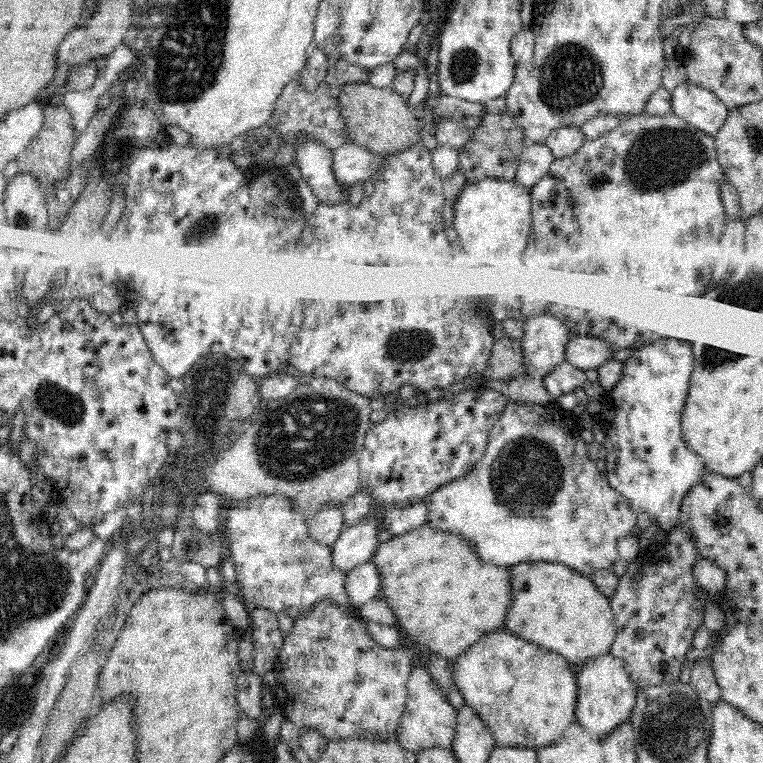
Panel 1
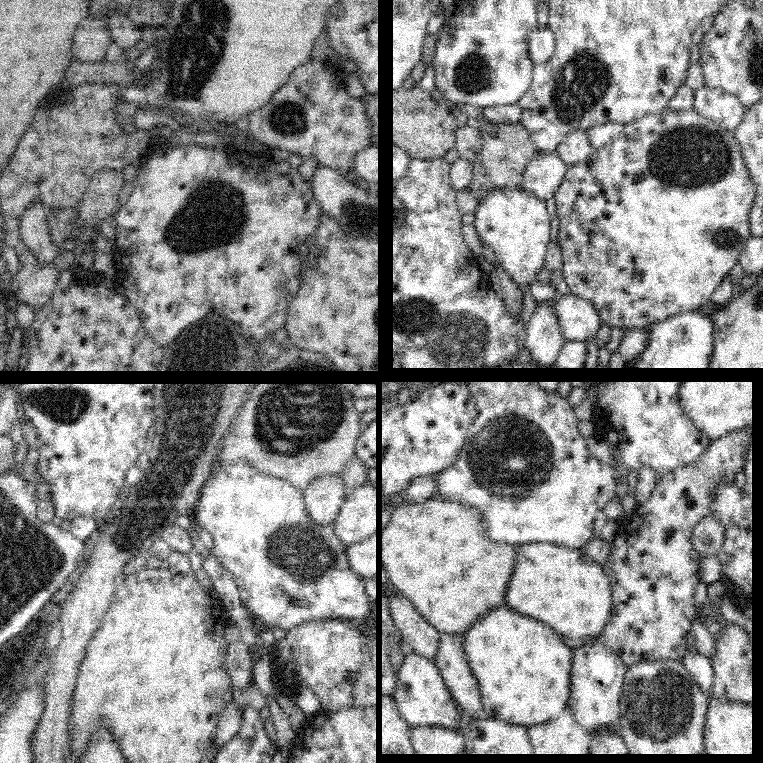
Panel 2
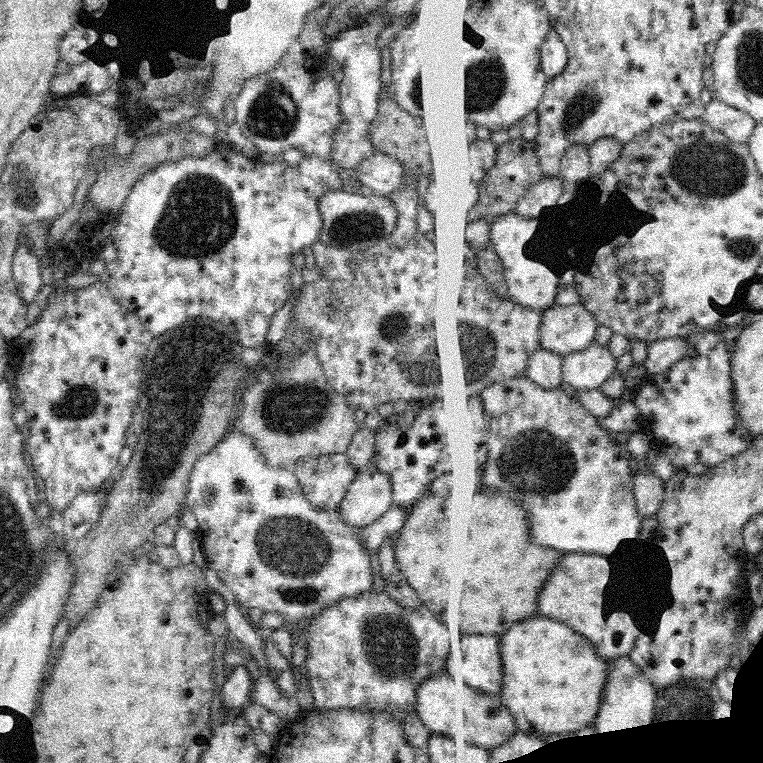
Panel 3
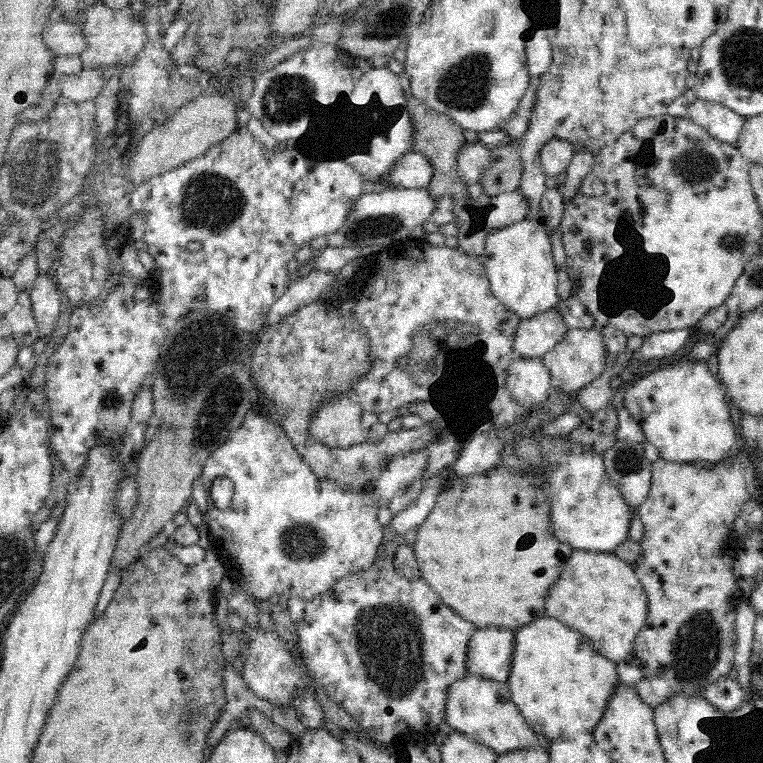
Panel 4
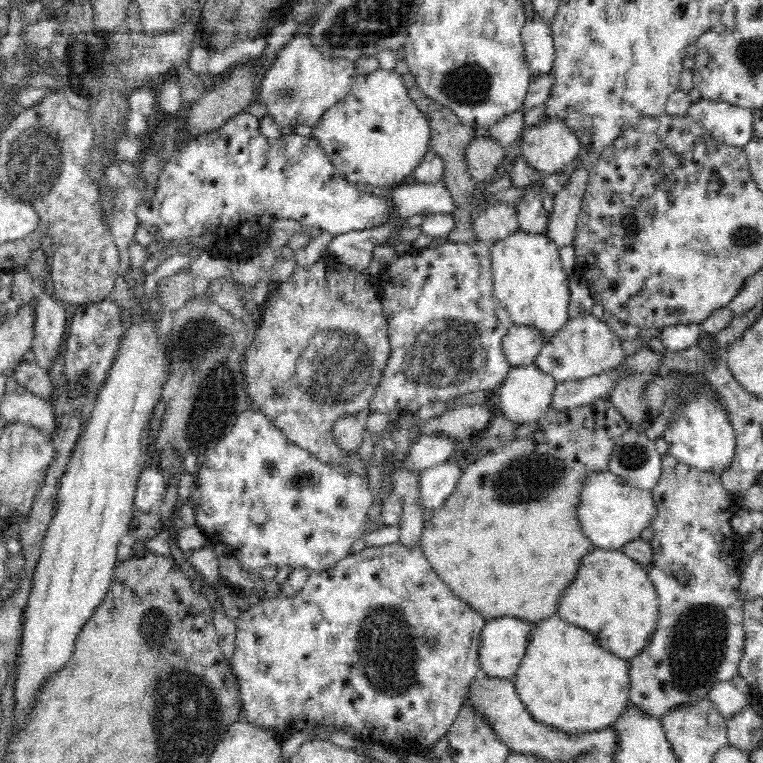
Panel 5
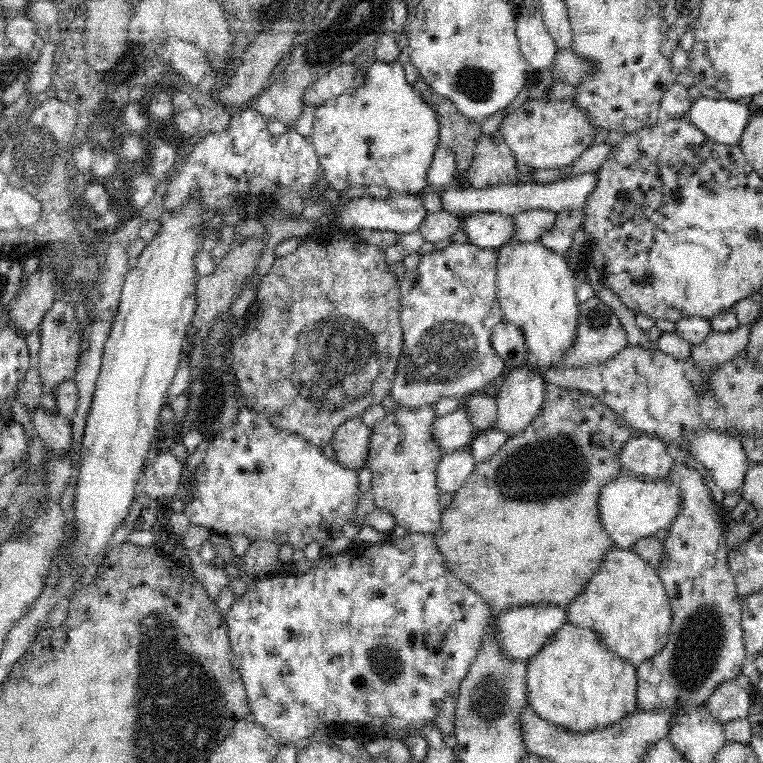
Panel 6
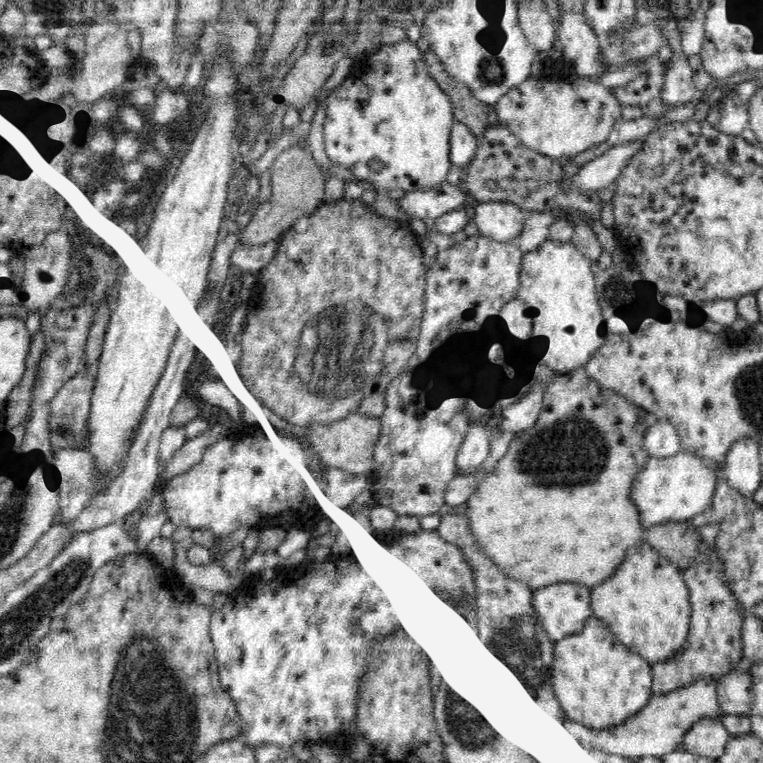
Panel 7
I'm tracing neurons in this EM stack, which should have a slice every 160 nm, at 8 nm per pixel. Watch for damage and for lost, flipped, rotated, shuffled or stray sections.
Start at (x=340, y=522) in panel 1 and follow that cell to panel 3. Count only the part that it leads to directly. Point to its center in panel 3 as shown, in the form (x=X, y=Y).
(x=324, y=479)

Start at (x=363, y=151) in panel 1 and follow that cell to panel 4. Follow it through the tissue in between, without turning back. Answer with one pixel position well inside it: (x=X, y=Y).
(x=415, y=171)

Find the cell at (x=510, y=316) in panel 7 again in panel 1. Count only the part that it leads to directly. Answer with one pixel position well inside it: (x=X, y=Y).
(x=586, y=353)

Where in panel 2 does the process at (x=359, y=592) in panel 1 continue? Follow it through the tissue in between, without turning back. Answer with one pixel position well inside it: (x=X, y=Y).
(x=368, y=559)

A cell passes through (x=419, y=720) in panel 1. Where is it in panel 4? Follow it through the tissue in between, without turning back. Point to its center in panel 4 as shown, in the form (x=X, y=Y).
(x=484, y=709)

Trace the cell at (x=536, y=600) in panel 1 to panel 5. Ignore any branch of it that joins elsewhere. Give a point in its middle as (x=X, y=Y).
(x=613, y=598)

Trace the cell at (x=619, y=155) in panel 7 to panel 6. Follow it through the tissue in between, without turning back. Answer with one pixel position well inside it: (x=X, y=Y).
(x=569, y=194)

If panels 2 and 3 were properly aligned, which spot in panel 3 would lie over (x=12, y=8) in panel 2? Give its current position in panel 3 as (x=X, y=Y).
(x=8, y=19)

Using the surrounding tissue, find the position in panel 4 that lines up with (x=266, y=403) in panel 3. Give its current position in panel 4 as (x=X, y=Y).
(x=278, y=403)

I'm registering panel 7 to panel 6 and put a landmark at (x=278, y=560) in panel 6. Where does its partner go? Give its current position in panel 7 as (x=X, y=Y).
(x=268, y=569)

